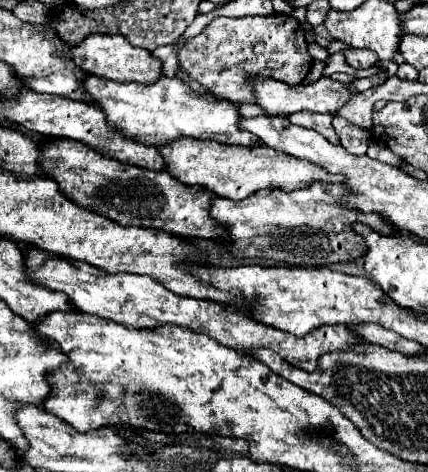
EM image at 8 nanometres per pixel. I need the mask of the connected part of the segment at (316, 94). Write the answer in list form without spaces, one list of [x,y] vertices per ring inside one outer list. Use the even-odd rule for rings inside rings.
[[[322,76],[318,82],[310,84],[310,86],[288,86],[284,82],[278,80],[264,80],[264,78],[256,78],[250,80],[254,84],[256,90],[256,104],[262,106],[264,110],[268,110],[270,114],[294,114],[300,110],[312,110],[312,112],[324,112],[324,114],[336,114],[336,110],[340,110],[340,106],[344,106],[344,102],[348,102],[348,98],[352,98],[352,94],[358,94],[356,90],[350,90],[348,84],[332,80]]]

